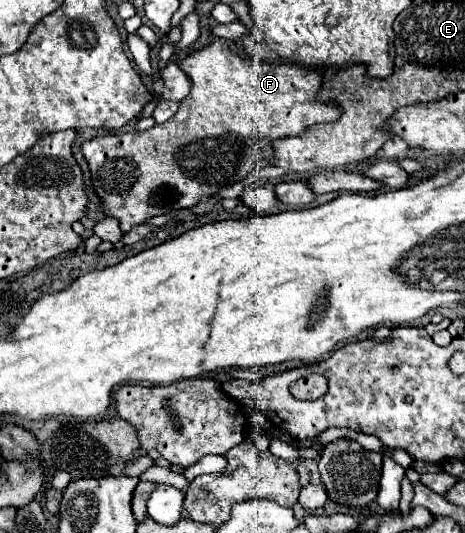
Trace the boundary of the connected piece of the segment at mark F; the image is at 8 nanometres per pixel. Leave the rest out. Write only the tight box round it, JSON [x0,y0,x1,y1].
[82,39,340,233]

